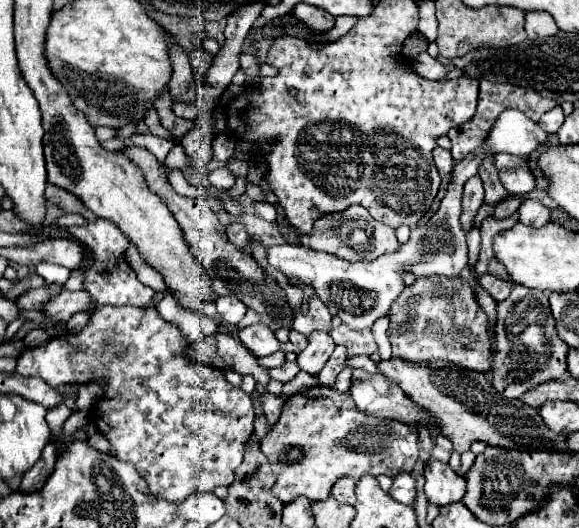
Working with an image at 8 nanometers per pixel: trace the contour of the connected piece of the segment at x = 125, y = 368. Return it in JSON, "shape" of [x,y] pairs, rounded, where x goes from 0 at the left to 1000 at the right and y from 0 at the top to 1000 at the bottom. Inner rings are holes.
{"shape":[[[180,578],[159,589],[155,612],[138,631],[97,638],[66,661],[41,661],[31,676],[28,706],[69,714],[90,733],[183,718],[180,765],[168,769],[159,799],[190,835],[193,854],[207,873],[235,881],[263,938],[311,953],[332,934],[370,930],[377,919],[394,922],[404,911],[404,888],[418,877],[421,843],[439,816],[439,771],[432,748],[415,733],[397,729],[387,718],[387,703],[318,680],[314,665],[321,657],[325,650],[311,638],[311,627],[276,604],[266,581]]]}

